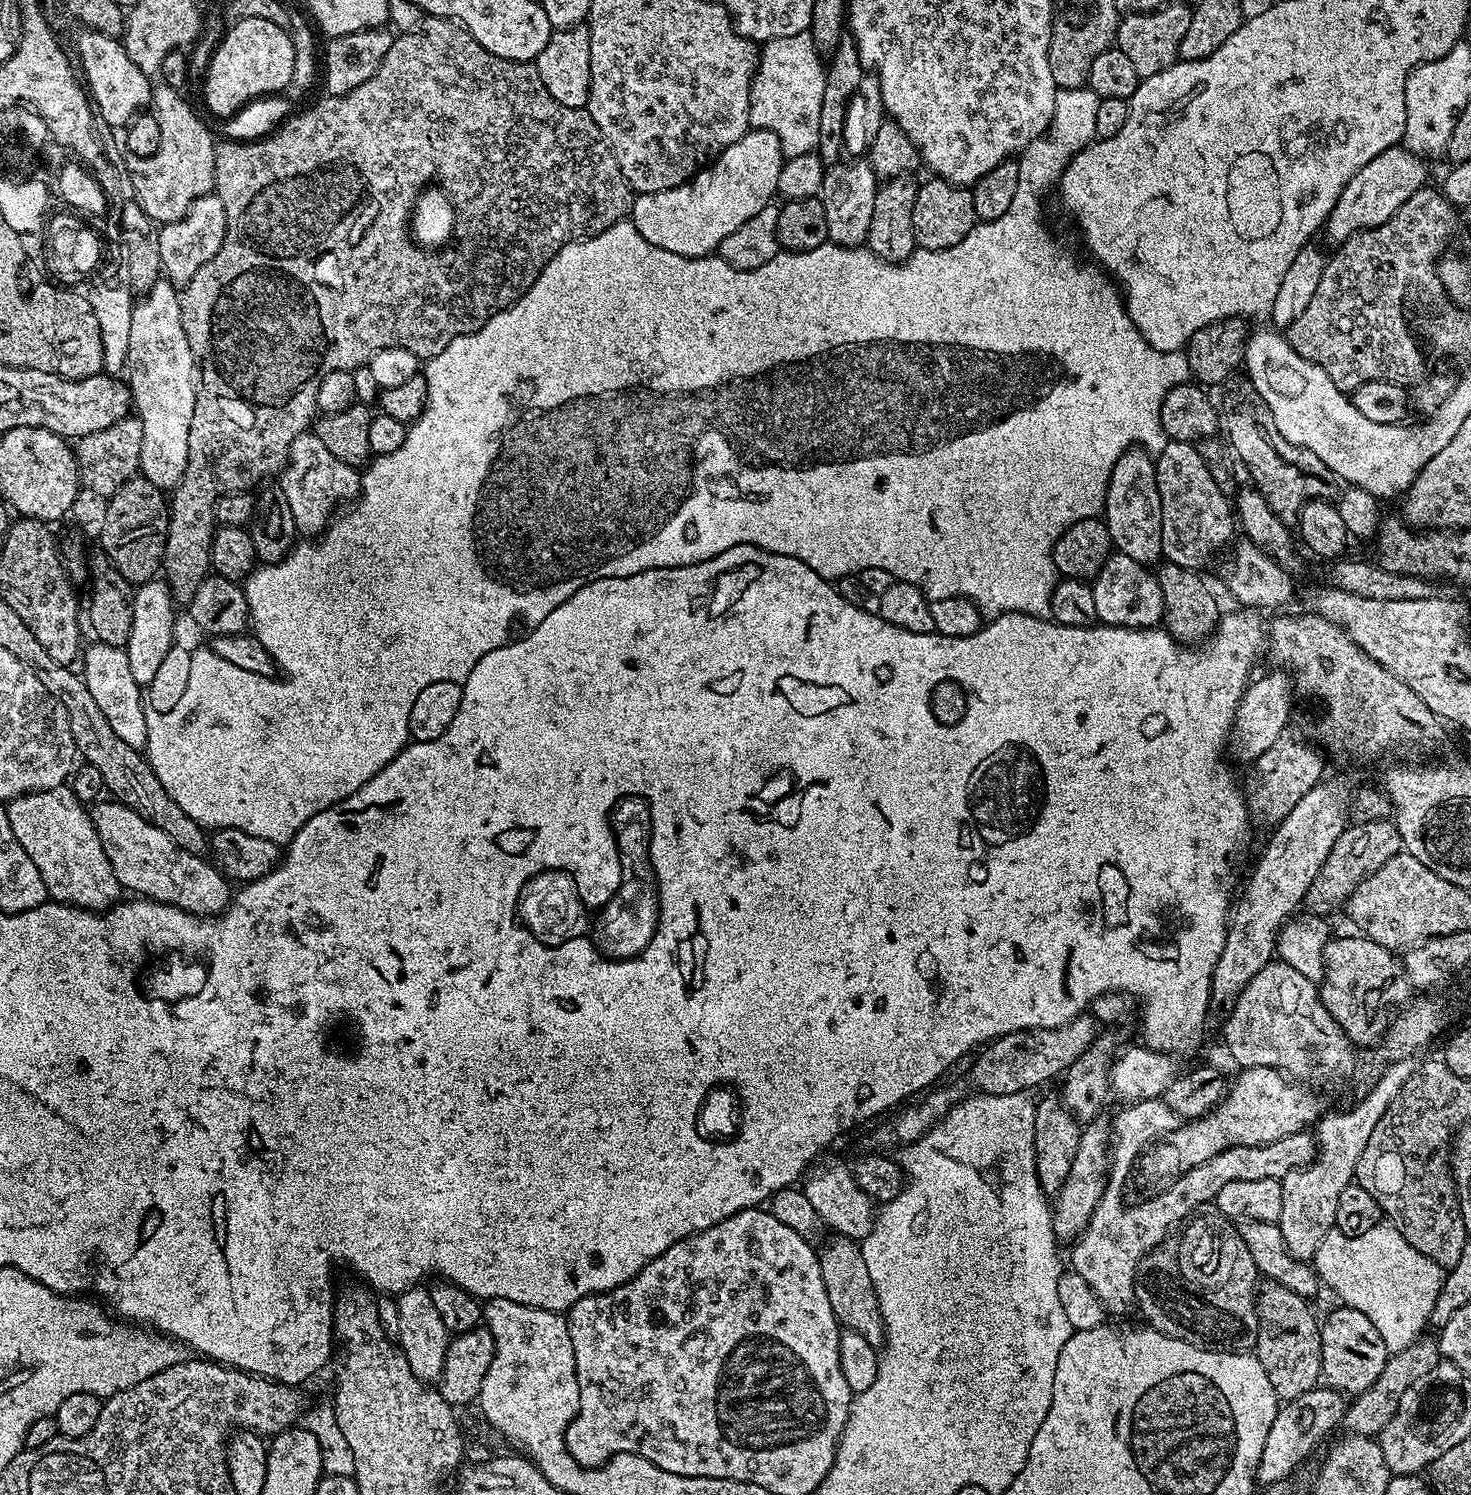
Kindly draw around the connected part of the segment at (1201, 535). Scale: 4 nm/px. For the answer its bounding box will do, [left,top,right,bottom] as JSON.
[1155,440,1234,569]

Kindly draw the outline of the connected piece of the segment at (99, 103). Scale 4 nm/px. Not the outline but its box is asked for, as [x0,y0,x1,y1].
[76,30,154,129]

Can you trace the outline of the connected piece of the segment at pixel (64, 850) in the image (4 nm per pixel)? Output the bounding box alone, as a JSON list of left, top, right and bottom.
[6,787,121,912]

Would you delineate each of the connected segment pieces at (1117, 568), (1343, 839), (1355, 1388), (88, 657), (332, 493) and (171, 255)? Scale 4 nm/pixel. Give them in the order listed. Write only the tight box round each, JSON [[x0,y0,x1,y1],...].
[[1091,551,1164,628],[1303,819,1402,917],[1320,1306,1390,1394],[82,642,148,749],[278,430,361,533],[158,192,226,286]]

